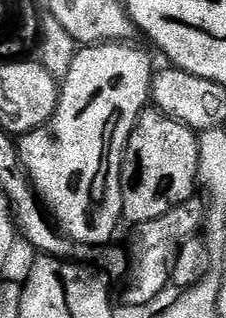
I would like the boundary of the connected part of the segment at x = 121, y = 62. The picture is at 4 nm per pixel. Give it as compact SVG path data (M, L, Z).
M99 44L79 49L68 76L61 83L54 115L39 130L21 135L16 142L18 160L49 217L66 237L85 246L105 247L105 242L117 232L118 222L123 221L120 192L122 154L136 120L150 102L152 77L149 60L132 47L130 44Z

